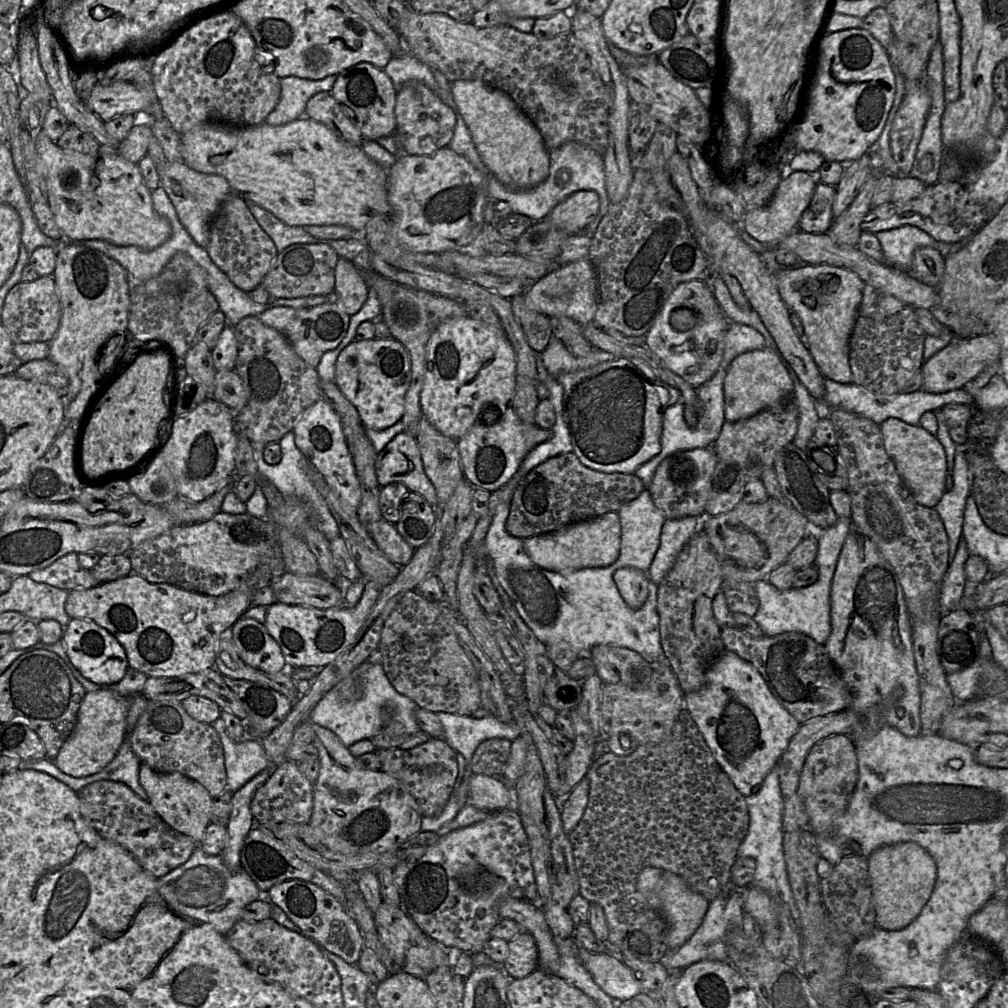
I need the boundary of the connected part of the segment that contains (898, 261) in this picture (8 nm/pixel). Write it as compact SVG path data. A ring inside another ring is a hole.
M911 225L875 233L888 265L908 272L913 253L919 247L930 247L946 257L962 248L965 241L946 243L935 240L925 231Z

